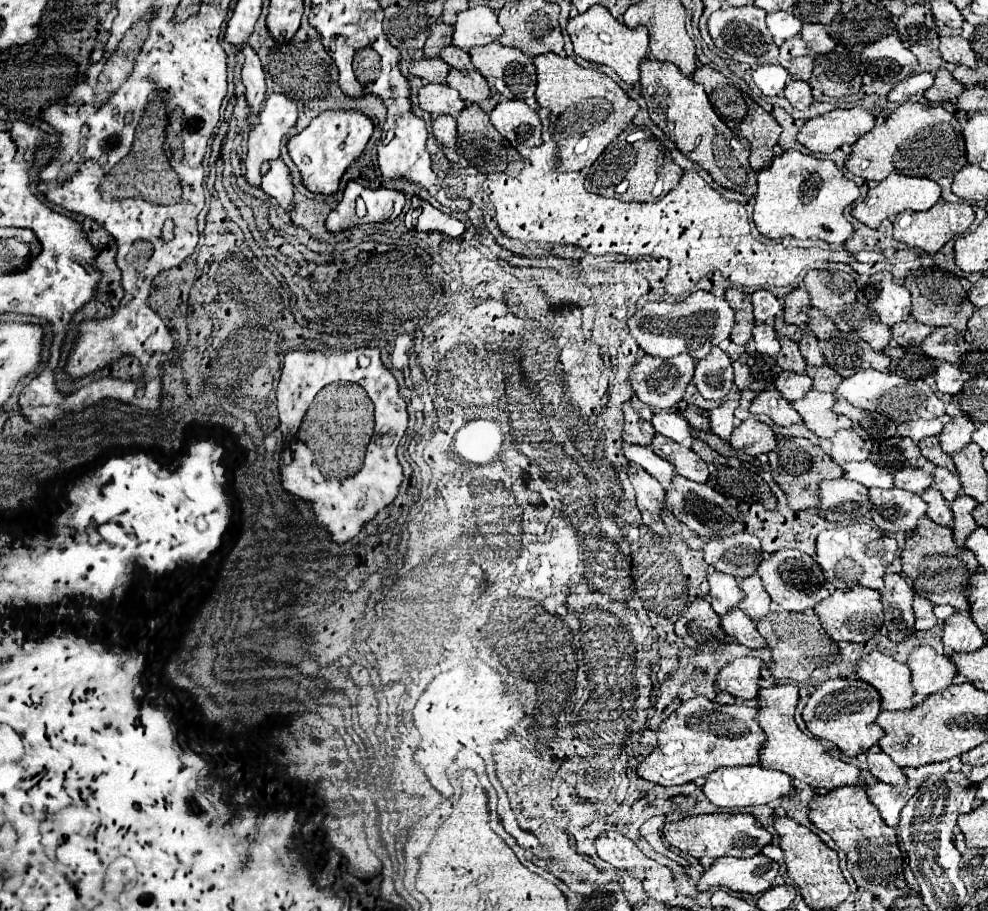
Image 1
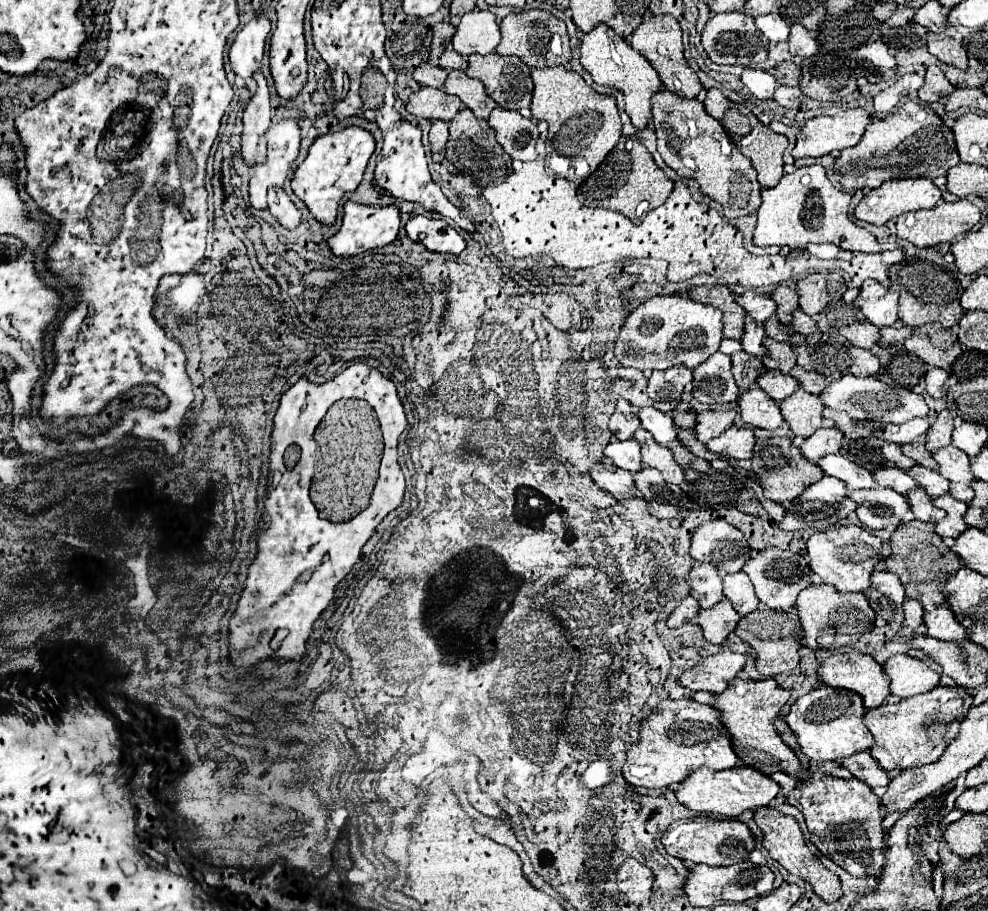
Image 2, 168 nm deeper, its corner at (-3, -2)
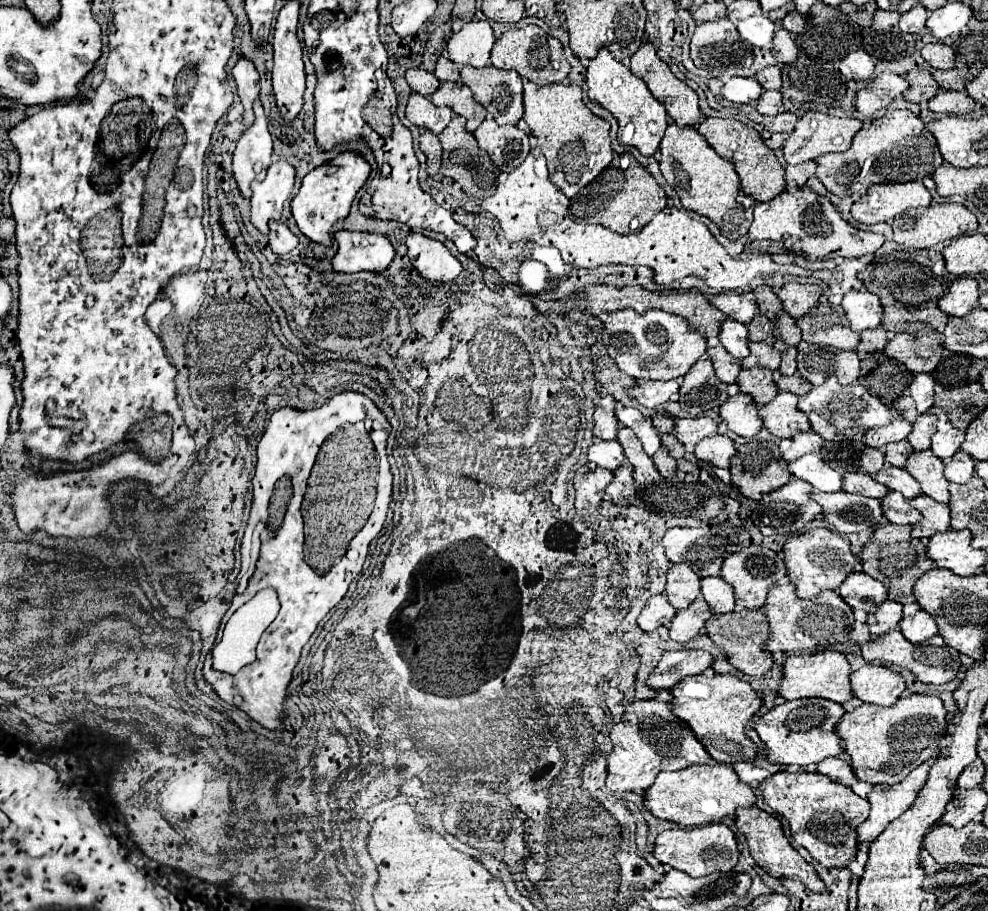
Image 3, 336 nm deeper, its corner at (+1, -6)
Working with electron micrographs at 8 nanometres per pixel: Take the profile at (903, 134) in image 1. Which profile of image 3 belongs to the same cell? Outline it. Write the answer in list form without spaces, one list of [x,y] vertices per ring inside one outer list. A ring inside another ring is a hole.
[[[889,110],[885,116],[865,122],[855,134],[851,148],[839,154],[823,154],[817,160],[817,178],[837,196],[863,196],[873,184],[911,182],[933,176],[945,162],[939,146],[925,124],[911,110]]]

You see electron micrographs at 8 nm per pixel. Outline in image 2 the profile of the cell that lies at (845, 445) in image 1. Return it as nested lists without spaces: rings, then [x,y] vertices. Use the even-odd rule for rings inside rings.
[[[821,428],[815,430],[805,442],[801,444],[801,454],[809,462],[815,462],[817,458],[823,458],[825,454],[837,454],[843,444],[843,434],[837,428]]]

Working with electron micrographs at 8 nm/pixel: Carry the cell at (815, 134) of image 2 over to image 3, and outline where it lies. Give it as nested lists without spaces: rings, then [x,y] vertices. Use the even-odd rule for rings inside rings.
[[[807,112],[795,126],[793,134],[789,136],[789,140],[783,146],[783,156],[787,164],[801,164],[807,160],[815,160],[821,154],[827,152],[845,152],[851,146],[853,136],[861,130],[863,122],[855,120],[855,118],[833,118],[821,112]]]

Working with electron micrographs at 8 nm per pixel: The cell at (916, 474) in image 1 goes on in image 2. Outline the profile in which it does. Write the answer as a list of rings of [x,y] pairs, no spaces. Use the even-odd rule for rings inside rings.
[[[879,468],[875,474],[873,474],[873,480],[877,486],[881,488],[891,488],[895,490],[897,494],[905,494],[909,492],[911,488],[915,488],[917,484],[913,482],[913,478],[909,478],[909,474],[901,468]]]

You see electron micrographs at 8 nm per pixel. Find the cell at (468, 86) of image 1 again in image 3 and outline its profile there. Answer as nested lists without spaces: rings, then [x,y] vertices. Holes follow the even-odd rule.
[[[443,82],[431,96],[431,102],[435,106],[449,106],[455,114],[465,116],[469,132],[475,132],[487,116],[487,110],[473,100],[473,92],[461,82]]]

